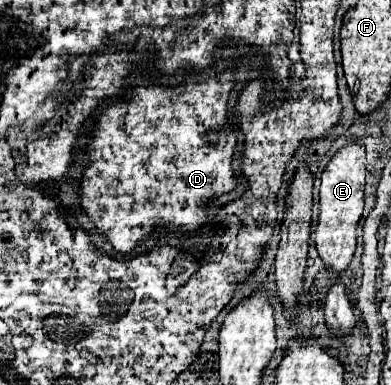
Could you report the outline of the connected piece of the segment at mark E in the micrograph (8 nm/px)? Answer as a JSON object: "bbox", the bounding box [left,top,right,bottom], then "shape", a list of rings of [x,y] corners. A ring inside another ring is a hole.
{"bbox":[315,144,365,272],"shape":[[[349,144],[339,150],[327,164],[321,178],[319,192],[319,226],[315,230],[315,244],[323,264],[333,272],[345,272],[355,254],[355,230],[363,212],[365,188],[365,152],[361,144]]]}

